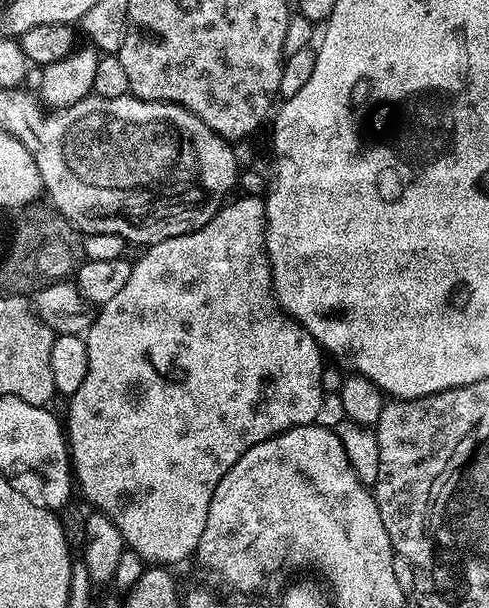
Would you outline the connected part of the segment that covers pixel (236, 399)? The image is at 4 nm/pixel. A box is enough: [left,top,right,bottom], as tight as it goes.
[64,196,320,567]

